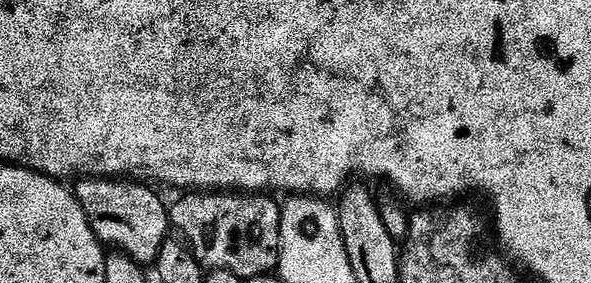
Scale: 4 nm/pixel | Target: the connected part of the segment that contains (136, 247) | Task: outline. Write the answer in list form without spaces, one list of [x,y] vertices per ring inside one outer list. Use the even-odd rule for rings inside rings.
[[[86,177],[77,180],[74,192],[82,211],[86,211],[86,219],[94,231],[94,235],[100,244],[111,247],[134,259],[139,265],[148,267],[155,262],[162,243],[170,235],[170,209],[164,201],[155,193],[153,186],[148,183],[137,183],[132,179],[113,179],[110,177]]]

